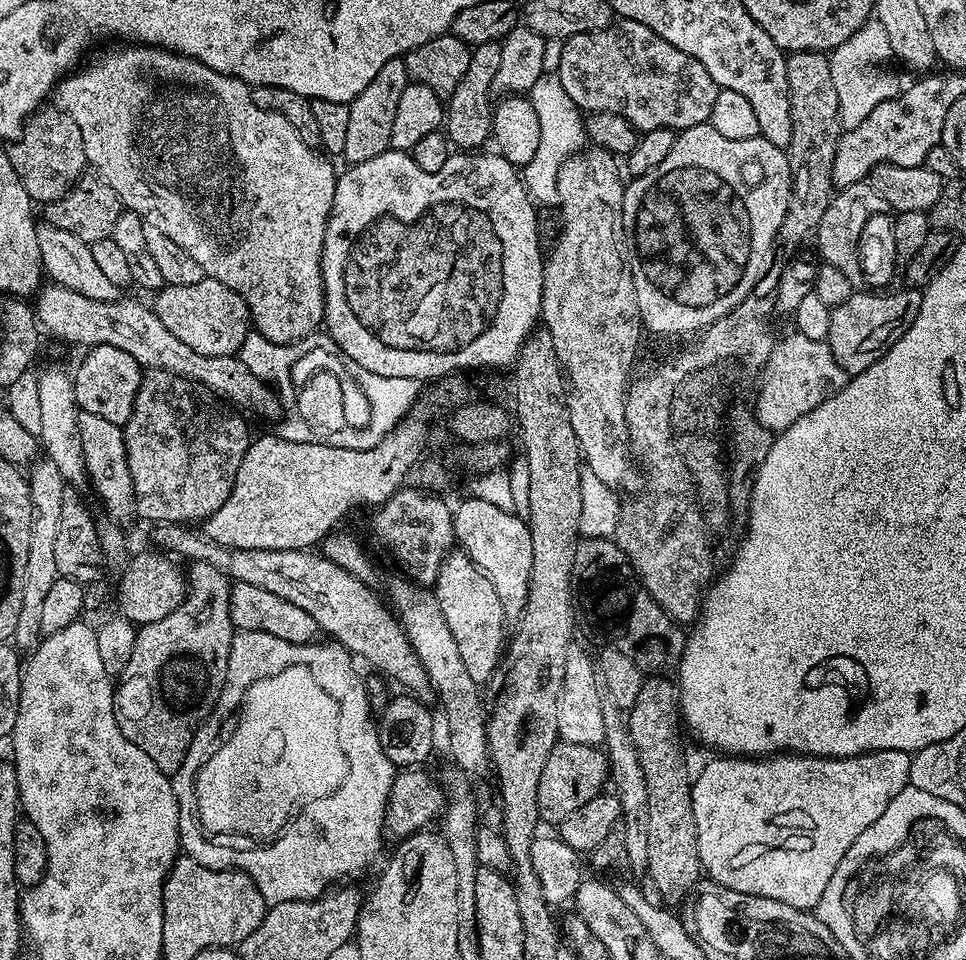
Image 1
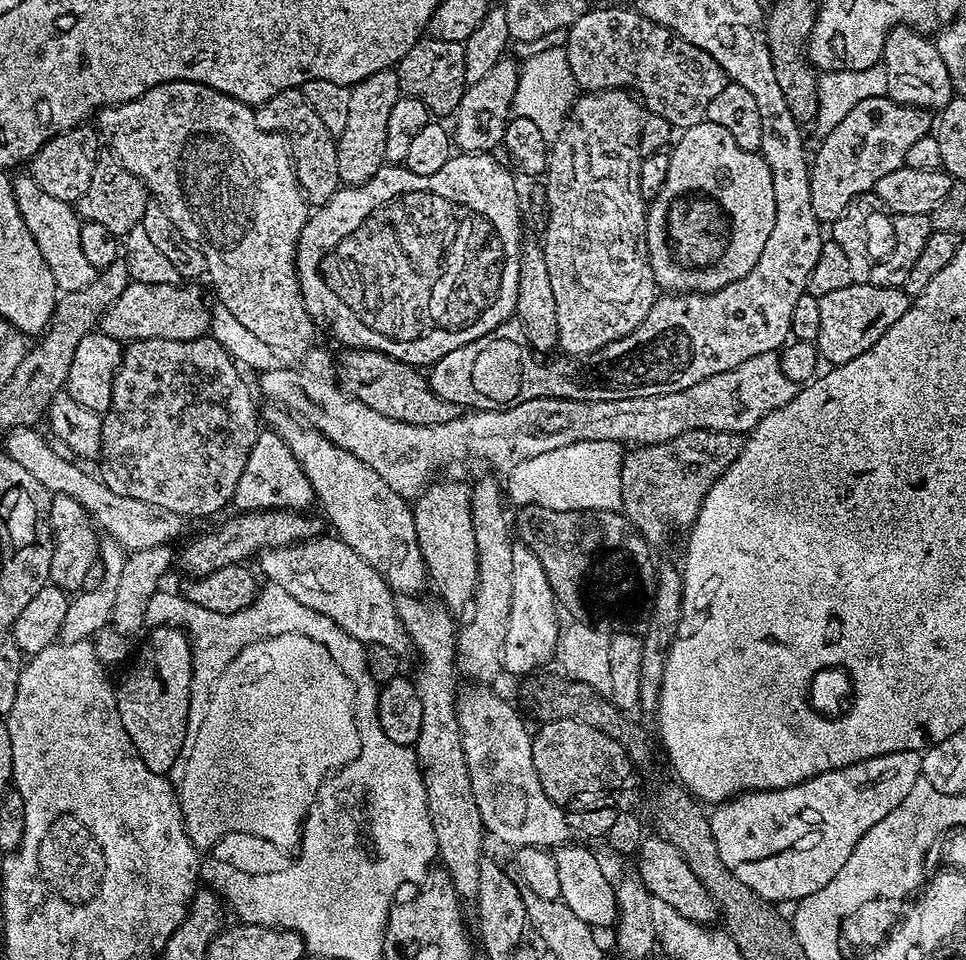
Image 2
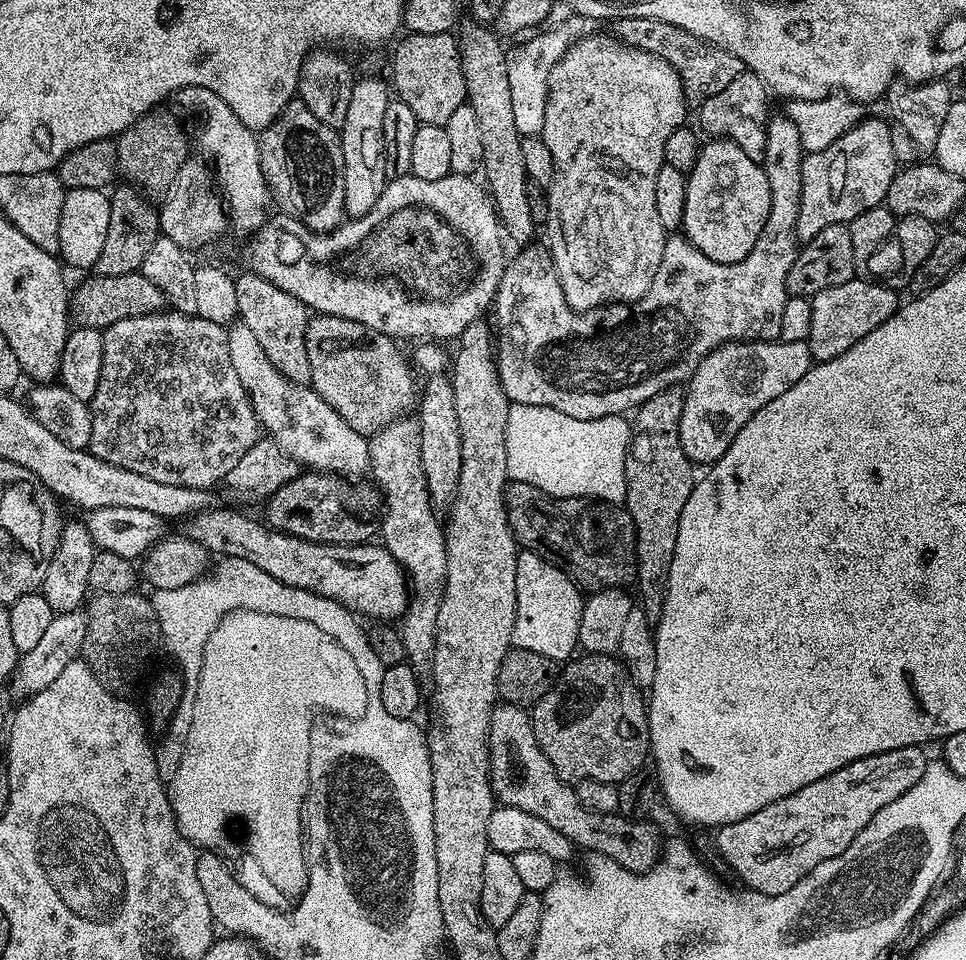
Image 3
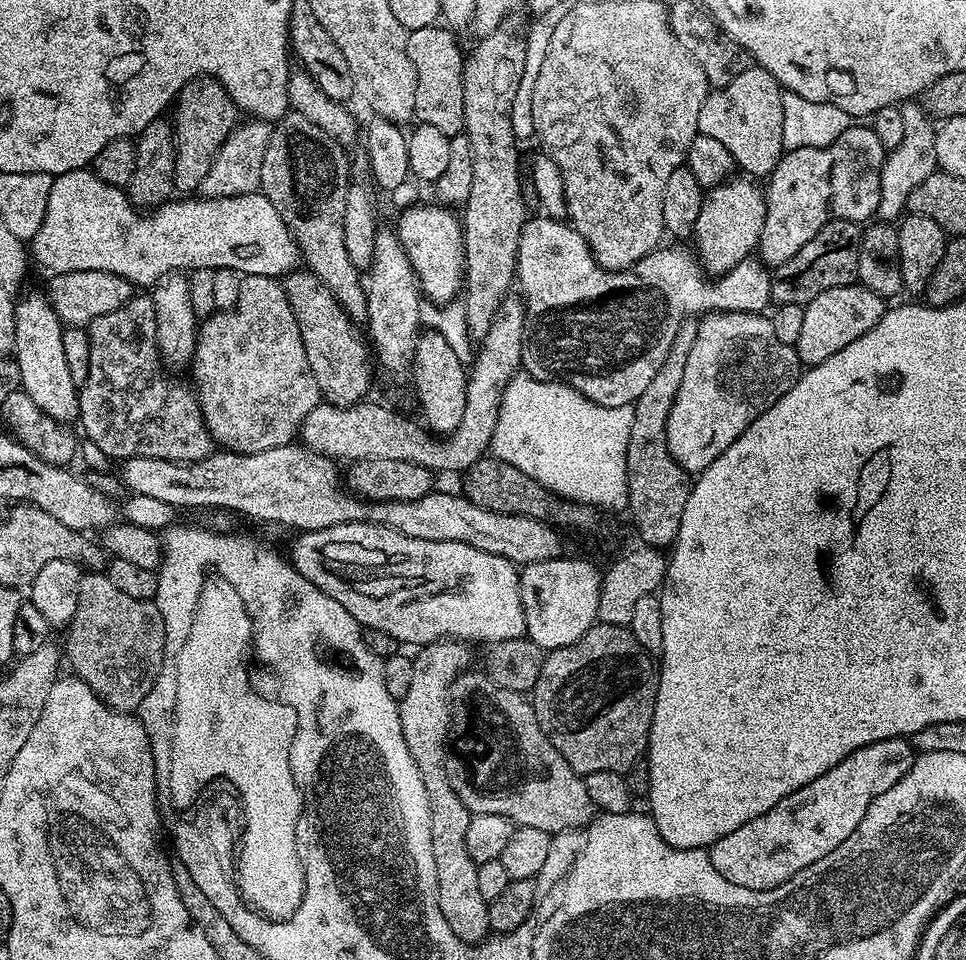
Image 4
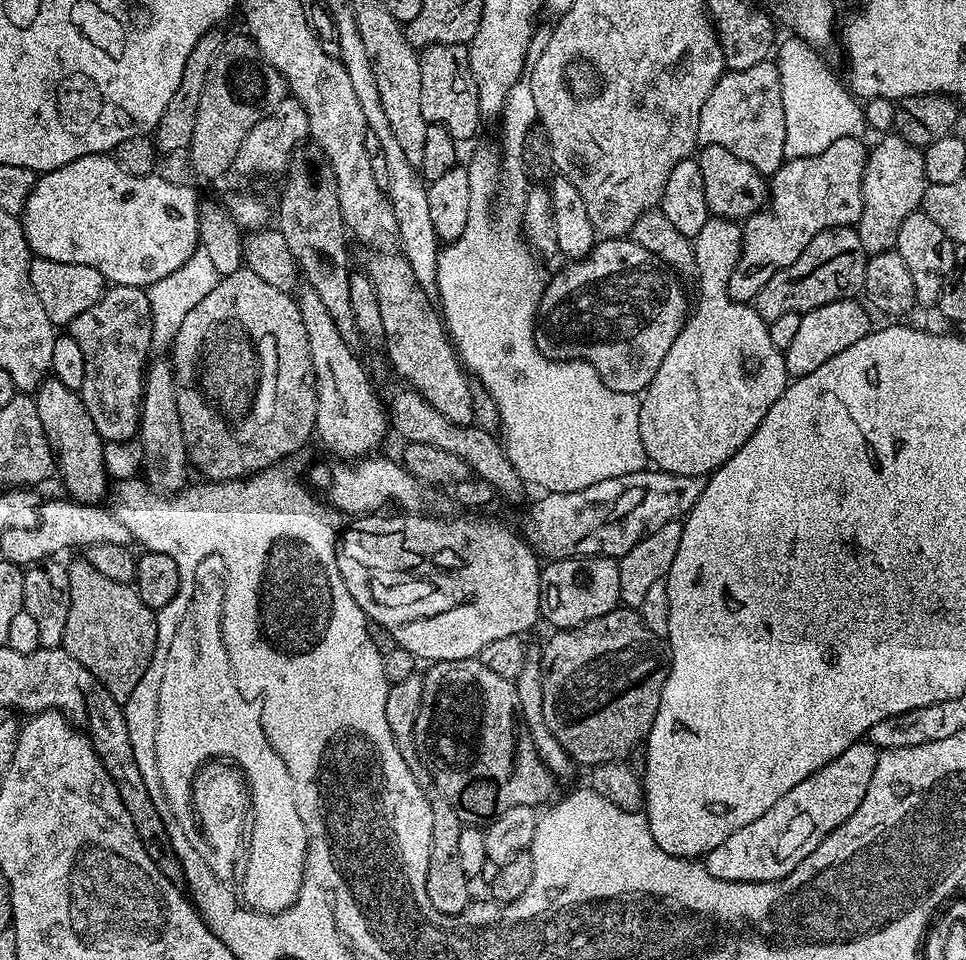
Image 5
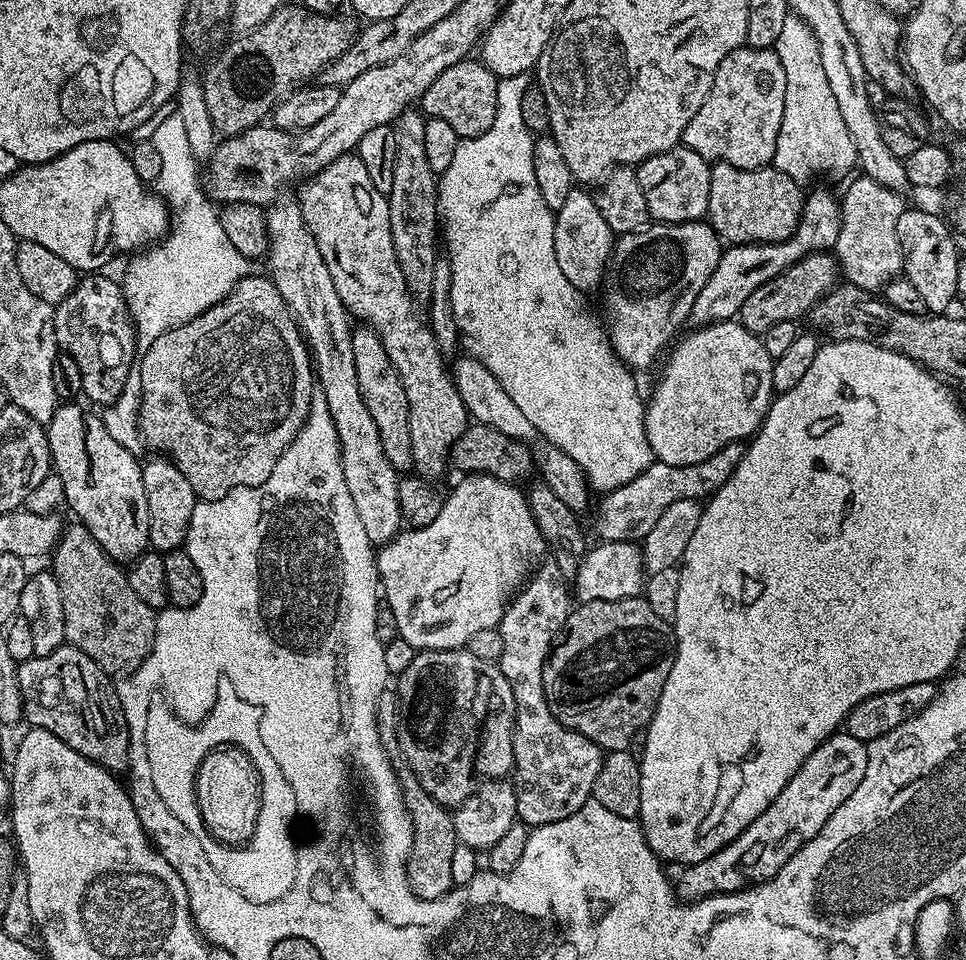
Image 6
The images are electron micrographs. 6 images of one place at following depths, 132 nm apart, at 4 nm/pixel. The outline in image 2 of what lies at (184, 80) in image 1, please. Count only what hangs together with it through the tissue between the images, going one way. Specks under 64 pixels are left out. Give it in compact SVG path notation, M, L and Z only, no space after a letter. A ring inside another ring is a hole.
M185 80L159 84L146 90L146 94L142 94L130 102L102 108L98 113L99 120L98 131L106 141L107 147L108 144L112 147L109 148L111 155L115 156L116 161L123 168L130 170L130 174L134 174L143 182L151 199L162 205L170 222L174 222L176 229L184 235L185 241L193 249L199 250L206 258L207 275L212 276L212 284L216 287L217 297L215 299L218 303L226 306L226 310L230 310L230 314L234 314L234 318L238 318L238 322L242 322L242 326L246 326L246 330L250 330L250 334L262 338L262 342L266 342L276 354L285 352L288 356L305 357L314 344L312 342L314 325L300 293L300 279L296 276L296 243L300 241L302 228L308 221L310 205L296 177L296 171L292 165L292 152L288 148L287 139L281 133L262 130L256 121L255 111L249 105L238 102L205 84L186 82Z

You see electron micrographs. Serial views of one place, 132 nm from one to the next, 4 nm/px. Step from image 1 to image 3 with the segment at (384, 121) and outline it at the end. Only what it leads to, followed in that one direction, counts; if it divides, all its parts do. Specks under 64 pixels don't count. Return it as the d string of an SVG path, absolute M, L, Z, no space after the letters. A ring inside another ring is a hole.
M368 76L365 80L357 79L350 90L350 106L346 110L346 118L338 129L344 167L344 211L349 217L364 216L374 210L390 179L382 142L382 114L386 114L390 88L385 81L384 84L376 76Z

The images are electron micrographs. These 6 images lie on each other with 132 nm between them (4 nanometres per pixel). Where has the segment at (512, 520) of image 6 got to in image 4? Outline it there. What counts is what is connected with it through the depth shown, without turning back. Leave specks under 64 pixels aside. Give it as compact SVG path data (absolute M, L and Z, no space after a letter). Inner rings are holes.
M371 522L335 524L317 532L300 532L297 537L297 540L292 544L290 563L298 573L299 579L314 582L314 586L318 586L318 590L330 594L330 598L334 598L334 602L342 605L356 619L357 624L364 628L385 631L387 634L393 635L401 645L416 644L415 646L423 646L435 644L436 641L447 638L461 642L481 640L485 646L491 646L503 640L518 639L526 633L526 618L524 617L522 598L520 597L520 573L517 565L511 564L509 560L498 554L486 554L486 550L478 550L466 542L430 542L426 538L410 538L398 530L387 528L385 524Z

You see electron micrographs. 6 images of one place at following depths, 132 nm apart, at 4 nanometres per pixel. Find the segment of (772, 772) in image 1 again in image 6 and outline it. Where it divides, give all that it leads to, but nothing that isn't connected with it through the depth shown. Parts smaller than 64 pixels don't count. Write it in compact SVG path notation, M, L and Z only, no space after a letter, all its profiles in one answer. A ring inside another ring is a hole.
M846 730L833 732L802 762L798 774L786 782L782 794L778 794L734 842L702 862L687 865L677 880L675 877L676 895L685 902L695 902L707 896L741 892L750 882L772 879L803 844L826 826L826 818L858 790L858 782L862 782L862 774L866 774L867 757L865 741L854 738Z

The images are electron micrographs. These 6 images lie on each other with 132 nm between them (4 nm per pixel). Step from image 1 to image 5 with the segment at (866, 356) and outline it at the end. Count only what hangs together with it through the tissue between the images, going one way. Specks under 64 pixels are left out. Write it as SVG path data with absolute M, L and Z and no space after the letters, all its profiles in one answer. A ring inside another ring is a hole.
M853 298L826 302L826 306L818 306L814 310L803 313L798 322L798 331L790 341L790 346L783 349L789 377L814 374L814 370L818 370L822 362L830 362L834 354L842 354L842 350L854 346L858 338L866 338L866 334L874 328L874 323L872 324L867 311L869 312L869 309L859 299Z

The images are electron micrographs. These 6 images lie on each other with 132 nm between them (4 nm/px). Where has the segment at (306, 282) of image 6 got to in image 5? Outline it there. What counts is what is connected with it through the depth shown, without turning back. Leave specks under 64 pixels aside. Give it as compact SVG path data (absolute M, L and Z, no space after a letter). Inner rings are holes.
M305 287L298 296L302 326L306 326L306 338L310 346L310 362L312 376L316 379L316 431L315 435L336 456L344 456L345 461L352 462L357 458L367 457L375 453L376 448L384 440L384 431L390 428L386 419L386 408L376 397L368 374L360 365L353 349L338 334L338 326L334 326L334 318L330 318L330 310L326 310L326 302L318 296L315 289Z

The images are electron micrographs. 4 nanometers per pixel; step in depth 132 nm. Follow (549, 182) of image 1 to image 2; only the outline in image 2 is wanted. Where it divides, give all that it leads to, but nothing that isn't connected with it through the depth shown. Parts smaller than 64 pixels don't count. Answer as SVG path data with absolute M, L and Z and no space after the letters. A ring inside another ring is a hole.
M563 47L548 48L545 52L534 53L528 61L520 64L518 90L514 90L512 111L522 118L530 118L530 122L538 125L542 138L551 142L558 138L577 95L576 79L570 70L567 51Z

